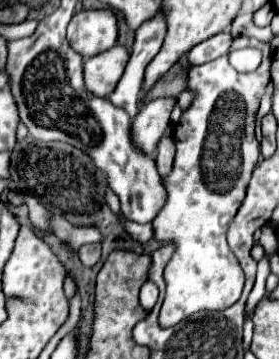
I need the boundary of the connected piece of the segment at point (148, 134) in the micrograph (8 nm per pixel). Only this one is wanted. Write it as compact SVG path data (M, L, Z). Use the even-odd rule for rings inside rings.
M153 99L133 119L133 145L147 155L153 155L161 135L169 127L169 115L175 99Z

